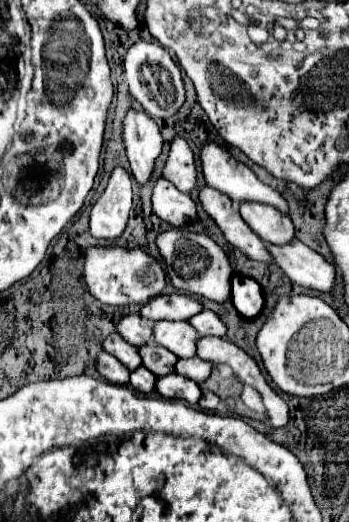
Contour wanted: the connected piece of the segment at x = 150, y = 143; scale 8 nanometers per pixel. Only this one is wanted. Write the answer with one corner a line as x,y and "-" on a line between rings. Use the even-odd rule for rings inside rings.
127,110
123,118
123,134
121,134
127,160
131,164
131,174
139,184
145,184
151,176
155,158
161,154
163,138
151,116
139,110

